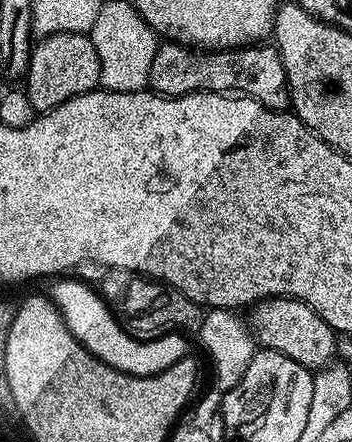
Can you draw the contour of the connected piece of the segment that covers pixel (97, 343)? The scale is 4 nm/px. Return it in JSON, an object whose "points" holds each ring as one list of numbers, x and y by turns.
{"points":[[58,278,52,282,54,284,48,290,49,299,63,314,67,328,80,344,111,368,130,376,156,376,165,372,174,362,189,357,189,339,183,333,168,333,153,340,139,340,121,327,103,297,91,285,75,278,64,279,68,278]]}

